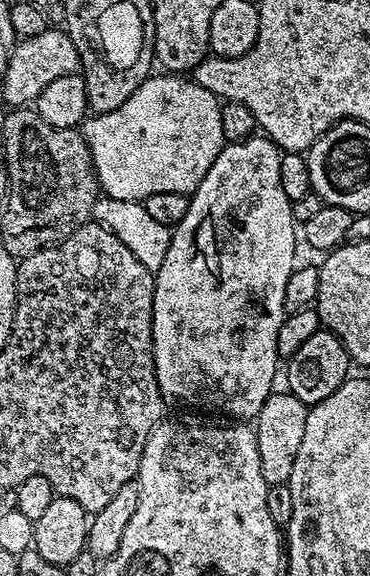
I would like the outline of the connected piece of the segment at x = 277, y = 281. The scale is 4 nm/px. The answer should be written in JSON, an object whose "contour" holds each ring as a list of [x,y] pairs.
{"contour":[[[253,135],[239,143],[225,144],[220,150],[218,159],[206,171],[202,183],[196,192],[191,194],[188,210],[184,218],[171,230],[172,242],[166,251],[166,259],[162,259],[162,267],[155,270],[156,286],[154,287],[154,303],[152,304],[152,350],[156,364],[156,378],[160,394],[165,402],[177,401],[180,405],[200,405],[209,397],[214,404],[220,405],[225,418],[235,419],[240,423],[248,423],[262,411],[262,403],[273,393],[276,381],[276,364],[278,358],[278,327],[282,327],[285,319],[284,300],[286,299],[286,279],[290,279],[296,261],[296,235],[298,239],[298,223],[292,218],[292,200],[282,191],[282,167],[280,166],[280,150],[274,142],[263,135]]]}

